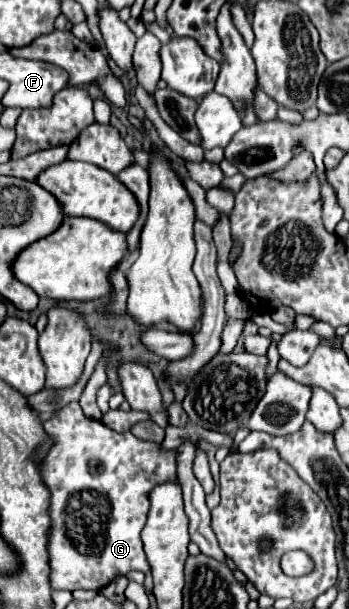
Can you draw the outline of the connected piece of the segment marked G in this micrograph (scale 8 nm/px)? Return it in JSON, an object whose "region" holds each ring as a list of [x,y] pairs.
{"region":[[[70,402],[52,418],[42,422],[46,436],[52,440],[44,458],[38,458],[38,468],[44,484],[50,490],[50,528],[48,528],[48,556],[50,556],[50,584],[54,590],[100,590],[116,576],[130,570],[148,572],[148,560],[142,550],[140,532],[148,516],[148,494],[154,484],[178,482],[176,450],[166,452],[162,444],[136,438],[132,432],[114,432],[100,420],[88,418],[78,402]]]}

